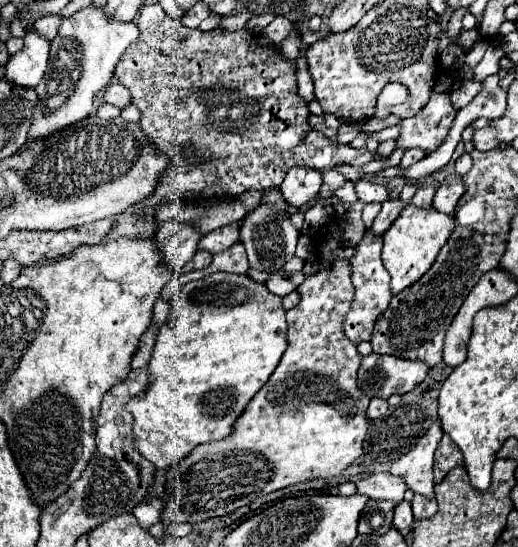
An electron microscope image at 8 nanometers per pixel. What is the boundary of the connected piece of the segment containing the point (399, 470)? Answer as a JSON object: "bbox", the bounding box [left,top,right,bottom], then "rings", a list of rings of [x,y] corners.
{"bbox":[392,422,444,498],"rings":[[[434,422],[428,432],[420,438],[420,442],[404,454],[400,460],[392,464],[392,474],[402,476],[412,492],[418,492],[422,496],[434,498],[434,474],[432,474],[432,464],[434,464],[434,452],[438,442],[442,440],[444,432],[440,428],[440,422]]]}

